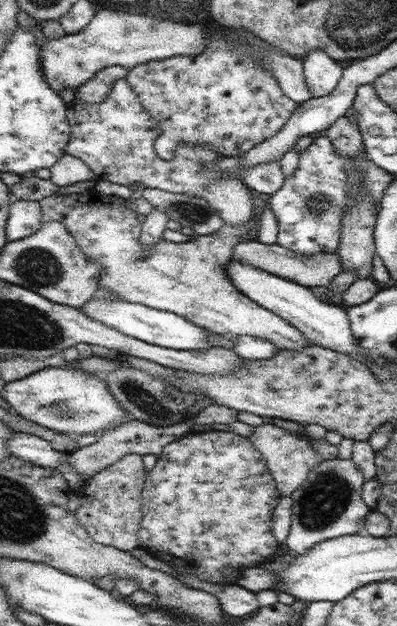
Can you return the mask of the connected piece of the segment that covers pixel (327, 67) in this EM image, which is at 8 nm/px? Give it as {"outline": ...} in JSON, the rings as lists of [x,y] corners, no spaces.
{"outline":[[[320,50],[308,52],[302,58],[302,64],[304,64],[306,86],[312,98],[322,98],[330,94],[340,82],[342,72],[344,72],[344,68],[340,68],[336,60],[332,60],[326,52],[320,52]]]}

